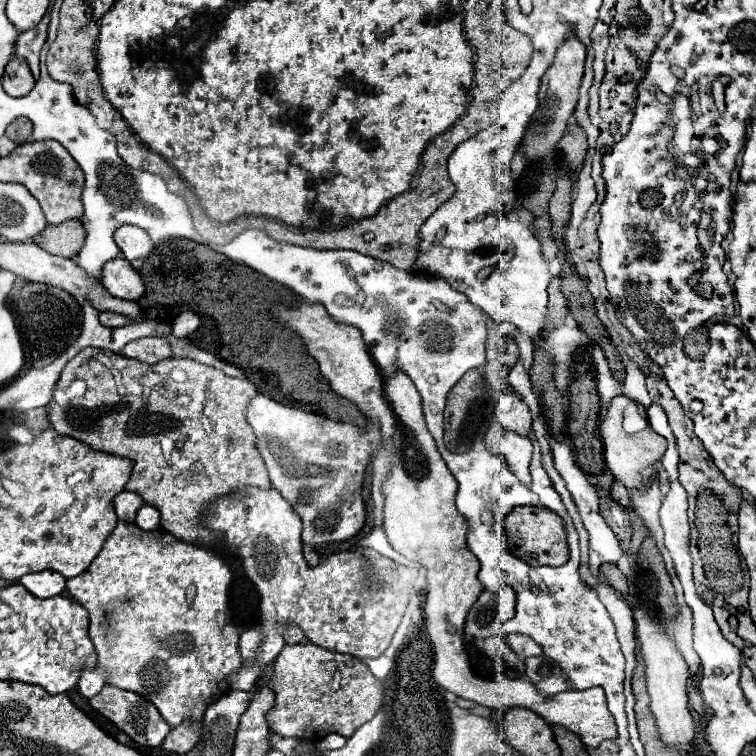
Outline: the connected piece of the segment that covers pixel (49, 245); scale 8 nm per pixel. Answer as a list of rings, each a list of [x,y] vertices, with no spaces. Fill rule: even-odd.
[[[67,220],[57,226],[47,226],[39,236],[35,236],[35,242],[49,254],[73,258],[79,254],[85,236],[85,228],[79,220]]]

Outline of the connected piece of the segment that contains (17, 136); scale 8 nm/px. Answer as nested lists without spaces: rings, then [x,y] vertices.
[[[17,118],[15,122],[11,122],[7,126],[7,132],[5,132],[15,144],[25,144],[31,136],[31,122],[27,118]]]

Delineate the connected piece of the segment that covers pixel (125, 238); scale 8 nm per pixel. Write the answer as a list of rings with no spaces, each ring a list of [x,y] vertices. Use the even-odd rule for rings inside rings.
[[[121,226],[115,232],[115,242],[129,262],[145,260],[153,250],[153,244],[147,232],[137,226]]]

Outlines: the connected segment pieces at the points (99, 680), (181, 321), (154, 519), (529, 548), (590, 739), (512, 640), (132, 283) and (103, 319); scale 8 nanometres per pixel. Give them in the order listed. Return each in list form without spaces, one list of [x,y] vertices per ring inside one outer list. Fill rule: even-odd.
[[[83,672],[81,674],[81,680],[79,680],[79,690],[85,698],[91,698],[95,696],[97,692],[101,692],[101,688],[107,684],[107,674],[101,672]]]
[[[183,312],[173,320],[173,336],[177,338],[187,338],[199,328],[199,316],[195,312]]]
[[[143,504],[137,512],[137,518],[135,518],[135,524],[143,530],[155,530],[159,528],[159,512],[153,508],[153,506],[147,506]]]
[[[515,506],[505,518],[505,534],[509,538],[511,552],[529,566],[561,566],[569,560],[563,520],[549,508]]]
[[[601,688],[589,690],[565,690],[559,694],[559,716],[567,716],[567,720],[547,720],[547,696],[543,698],[543,720],[555,726],[563,726],[569,732],[577,732],[581,742],[589,748],[597,748],[603,740],[617,736],[617,726],[613,724],[613,716],[605,702],[605,692]]]
[[[509,634],[509,636],[507,636],[507,644],[509,644],[509,648],[511,648],[519,658],[523,658],[523,660],[541,654],[541,648],[539,648],[529,636]]]
[[[121,256],[105,264],[101,282],[113,296],[125,298],[125,300],[139,300],[145,292],[141,276]]]
[[[101,312],[99,314],[99,322],[107,328],[119,328],[119,326],[125,326],[125,324],[131,324],[131,320],[127,320],[125,316],[121,314],[115,314],[115,312]]]

